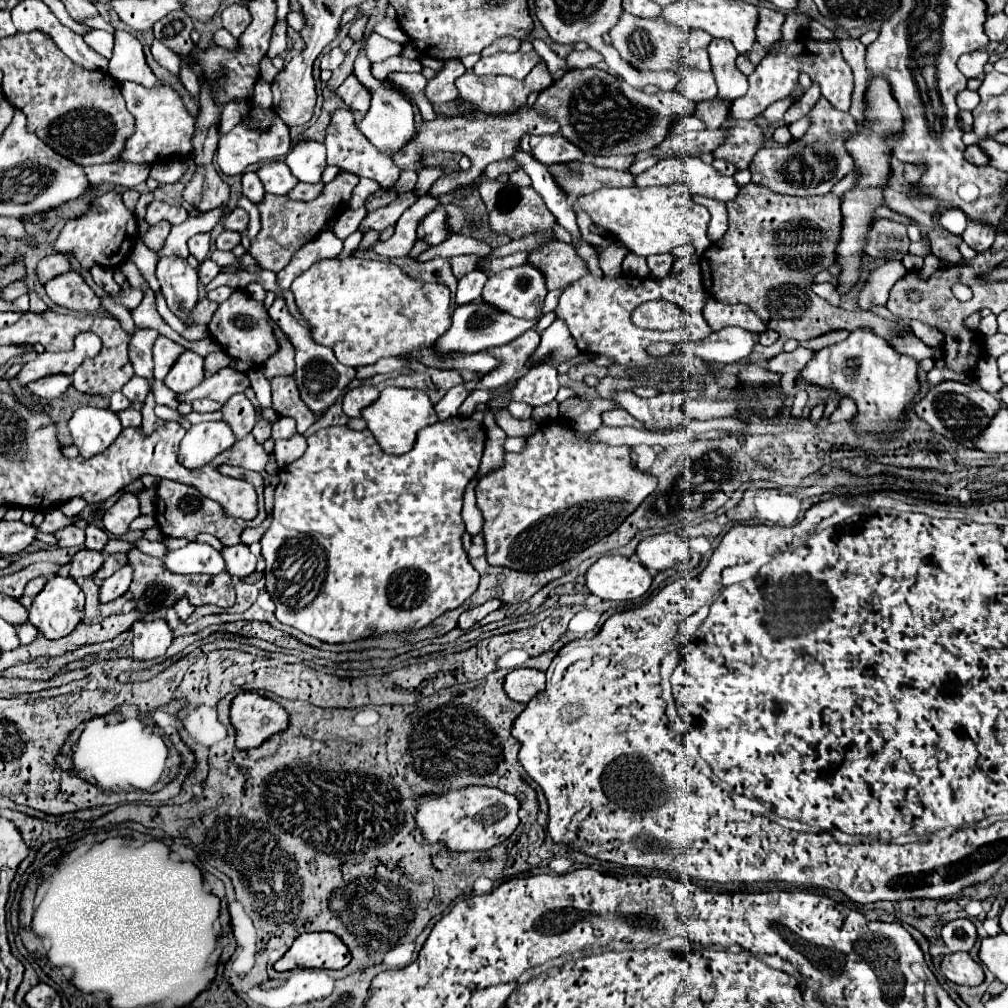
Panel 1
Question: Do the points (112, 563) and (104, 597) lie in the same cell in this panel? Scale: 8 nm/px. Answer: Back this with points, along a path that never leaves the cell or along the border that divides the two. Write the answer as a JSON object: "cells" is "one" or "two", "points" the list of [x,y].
{"cells":"two","points":[[99,584],[128,564]]}

